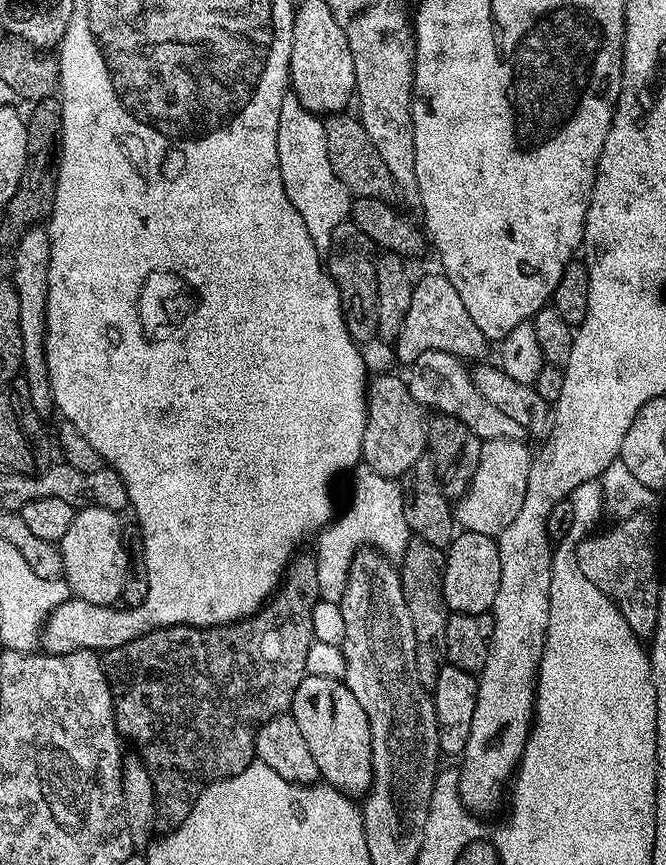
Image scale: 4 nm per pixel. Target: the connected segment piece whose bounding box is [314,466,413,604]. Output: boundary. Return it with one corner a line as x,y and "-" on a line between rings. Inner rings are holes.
367,466
357,467
354,475
356,481
352,484
352,501
349,502
348,509
319,529
315,537
314,555
318,566
320,598
335,604
339,604
346,590
348,571
357,552
367,546
389,558
399,558
404,555
409,540
413,539
406,522
404,492
400,489
399,479
378,474

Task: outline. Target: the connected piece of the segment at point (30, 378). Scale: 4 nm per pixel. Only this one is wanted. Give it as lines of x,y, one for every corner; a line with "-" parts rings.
44,226
27,228
14,246
12,256
12,289
18,294
18,322
22,334
23,379
30,386
30,402
40,417
53,411
52,391
48,381
48,367
44,357
44,331
46,330
46,298
48,297
48,267
50,266
50,238

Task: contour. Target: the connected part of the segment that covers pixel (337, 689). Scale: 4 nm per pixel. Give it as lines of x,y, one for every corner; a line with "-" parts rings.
305,675
294,694
290,714
302,729
302,738
306,738
314,762
318,762
320,780
345,796
363,797
372,784
370,722
343,679

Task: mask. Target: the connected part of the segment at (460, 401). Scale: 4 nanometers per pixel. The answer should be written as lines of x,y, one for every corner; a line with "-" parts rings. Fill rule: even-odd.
435,348
423,352
420,357
413,360
410,371
412,373
406,376
406,383
410,394
419,402
421,408
433,408
433,413
458,418
458,422
470,426
470,430
474,430
474,434
478,434
481,441
525,439
525,430
518,426
518,422
512,421
487,398
482,398
482,394
478,394
478,386
474,386
469,365
461,357
452,352
439,352

